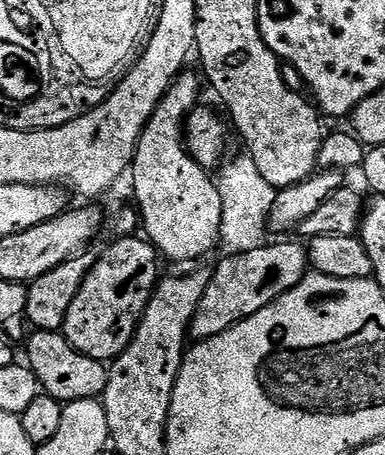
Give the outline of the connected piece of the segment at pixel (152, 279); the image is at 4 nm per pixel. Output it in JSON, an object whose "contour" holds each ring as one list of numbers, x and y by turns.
{"contour":[[119,238,115,244,110,246,109,253,98,264,94,263,90,267,79,294,75,294,75,302,71,302,71,310,67,310,63,329,65,339,75,350,91,357,92,360,112,362,128,346,157,288,157,281,162,275,163,269,157,265,157,260,159,261,157,249,149,243,148,239,137,239]]}

